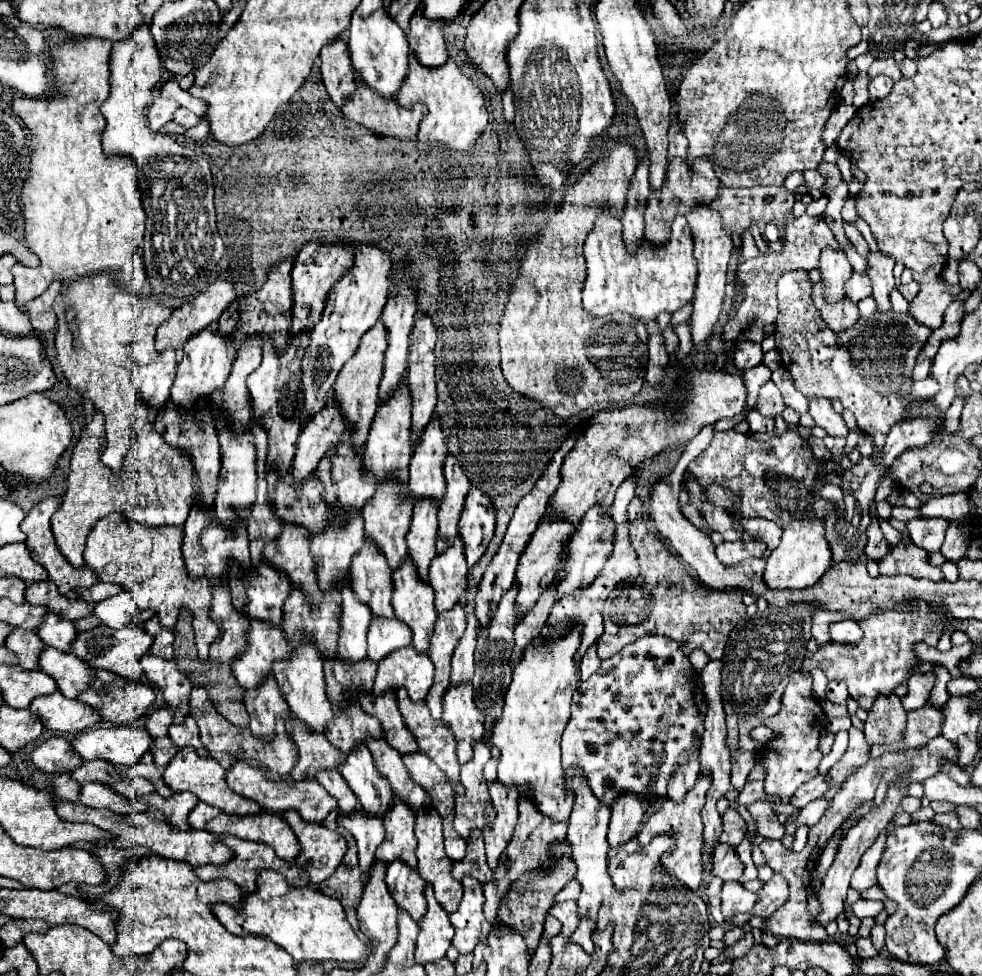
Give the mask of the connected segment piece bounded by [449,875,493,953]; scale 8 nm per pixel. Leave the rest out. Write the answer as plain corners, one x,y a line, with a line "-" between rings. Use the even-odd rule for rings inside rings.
465,877
463,881
463,899
455,913
451,913
451,925
455,927
453,947
459,953
471,953
477,943
485,941
491,933
491,923
485,919
483,913
483,891
481,883
473,877

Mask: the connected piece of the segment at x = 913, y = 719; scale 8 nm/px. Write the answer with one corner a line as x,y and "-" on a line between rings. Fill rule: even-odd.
927,701
923,707
907,713
907,725
903,729
903,739
891,745
873,745
871,757
879,757
885,751
905,751
905,749
923,747
933,737
941,735
941,723
943,723
941,707
935,707
931,705
931,701

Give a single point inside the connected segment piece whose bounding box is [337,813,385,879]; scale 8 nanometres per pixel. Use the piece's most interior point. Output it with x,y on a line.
369,833

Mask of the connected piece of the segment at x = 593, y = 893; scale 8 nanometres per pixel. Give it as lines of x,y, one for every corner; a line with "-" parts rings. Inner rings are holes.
571,771
573,775
567,779
567,787
569,791
573,791
575,795
575,803
573,803
573,811
569,817
569,831
567,831
567,841
571,845
571,859
577,867
575,871
575,881
581,885
581,895
577,899
577,907
579,907
579,925
571,935
571,943
577,943
583,947
583,951
587,955
595,953
595,945
593,945
593,931
595,931
595,923
597,923
597,911
601,909
605,899
613,899
617,897
621,891
613,885
609,873
607,873
607,863
609,863
609,845
607,845
607,827
609,827
609,819
611,819
611,811
607,807
603,807
595,795
591,795
587,783
583,783
583,775
579,775
579,771

